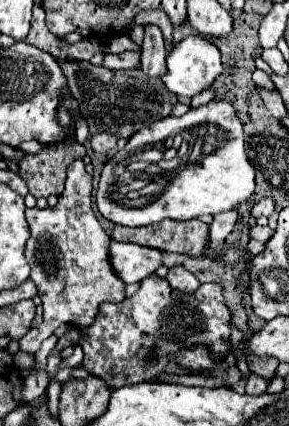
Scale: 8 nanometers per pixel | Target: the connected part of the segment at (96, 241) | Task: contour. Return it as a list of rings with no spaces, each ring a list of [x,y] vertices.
[[[76,159],[66,177],[66,189],[56,207],[26,209],[30,225],[30,239],[26,243],[26,261],[32,267],[30,279],[38,287],[38,297],[44,307],[44,321],[38,329],[30,329],[18,343],[20,351],[36,353],[44,339],[48,339],[62,323],[74,327],[90,327],[104,301],[122,303],[126,299],[126,283],[110,267],[110,237],[100,227],[92,211],[92,175],[86,173],[84,161]]]

